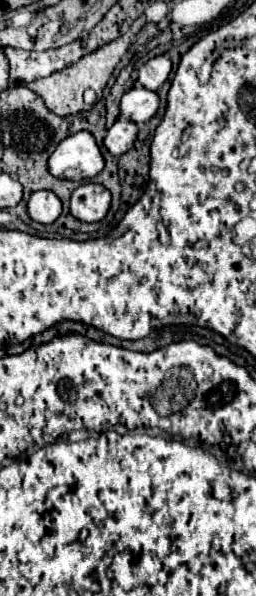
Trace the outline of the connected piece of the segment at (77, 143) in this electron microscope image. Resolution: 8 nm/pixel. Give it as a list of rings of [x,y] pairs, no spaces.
[[[79,131],[53,151],[49,159],[49,171],[61,179],[93,179],[105,167],[105,159],[95,143],[95,137],[89,131]]]

